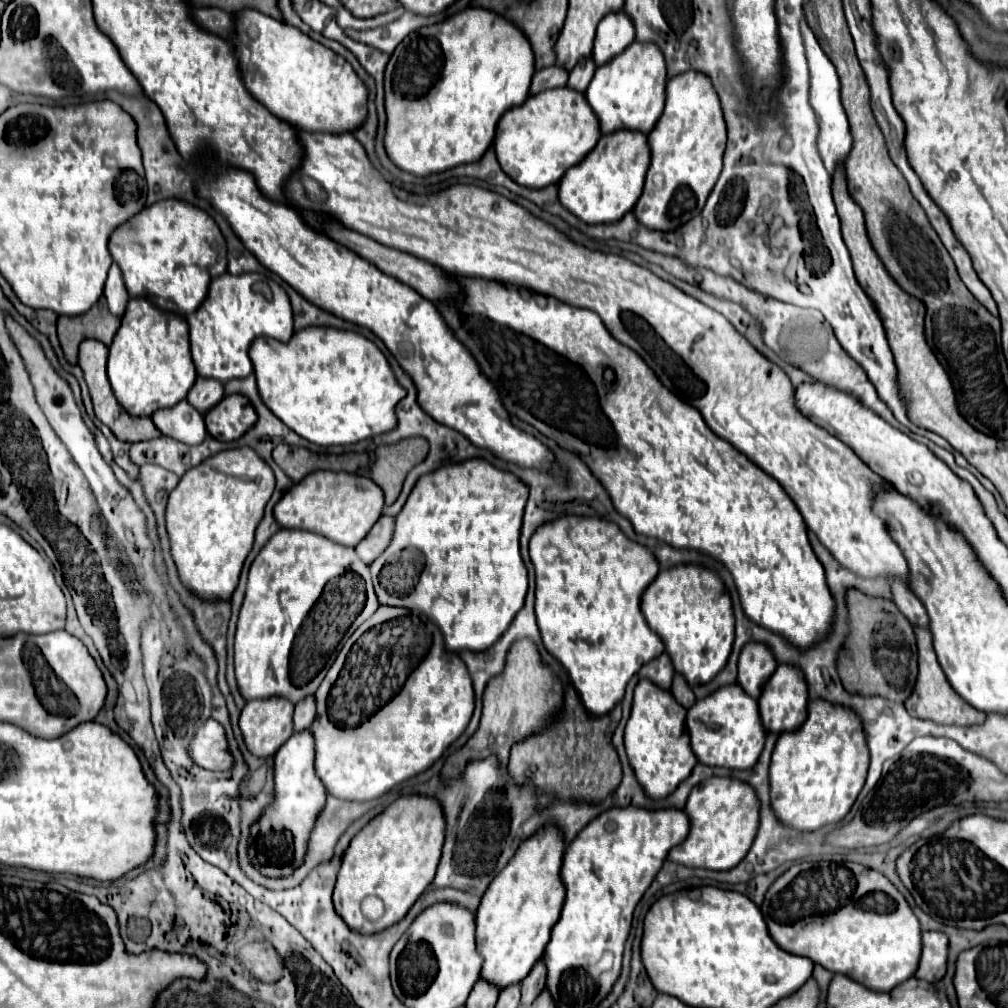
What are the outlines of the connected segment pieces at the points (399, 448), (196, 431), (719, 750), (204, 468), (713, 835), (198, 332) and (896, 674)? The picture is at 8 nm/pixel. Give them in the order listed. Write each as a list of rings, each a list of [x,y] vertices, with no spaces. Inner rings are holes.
[[[423,438],[403,440],[397,446],[377,448],[375,464],[371,468],[371,480],[383,490],[385,506],[391,506],[403,486],[407,472],[417,466],[429,452],[429,444]]]
[[[185,400],[175,404],[175,408],[155,412],[151,420],[161,430],[161,434],[187,446],[199,446],[207,436],[203,414],[195,412],[195,408],[191,408]]]
[[[739,684],[731,688],[721,688],[711,696],[695,702],[687,710],[687,728],[691,736],[691,750],[697,756],[697,762],[705,766],[719,766],[727,770],[747,770],[755,766],[759,752],[765,744],[765,732],[759,724],[757,700],[751,700]]]
[[[245,446],[219,452],[207,458],[203,464],[191,468],[191,472],[185,472],[177,488],[169,494],[165,508],[165,528],[169,534],[171,558],[177,566],[181,584],[199,600],[225,602],[231,598],[239,582],[243,562],[253,546],[255,528],[263,518],[263,510],[273,494],[273,488],[275,488],[275,476],[271,468],[251,448]]]
[[[709,778],[703,784],[697,784],[687,798],[685,814],[691,822],[689,834],[685,842],[669,852],[667,860],[687,868],[735,868],[749,852],[759,828],[759,800],[755,800],[755,792],[751,792],[747,784],[733,778]]]
[[[225,272],[209,286],[205,302],[187,318],[191,338],[191,358],[201,378],[213,378],[227,384],[233,378],[253,374],[249,348],[255,338],[275,338],[289,342],[293,332],[293,312],[285,290],[263,274],[231,276]],[[265,292],[267,298],[261,294]]]
[[[847,592],[851,636],[847,638],[837,670],[843,688],[851,694],[881,696],[889,702],[905,702],[917,682],[917,638],[893,602],[869,598],[861,592]]]

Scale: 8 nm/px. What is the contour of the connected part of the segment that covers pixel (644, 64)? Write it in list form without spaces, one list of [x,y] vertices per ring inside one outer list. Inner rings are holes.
[[[633,42],[631,48],[623,52],[623,56],[617,56],[615,60],[611,60],[611,64],[603,64],[603,68],[597,68],[589,88],[585,90],[585,100],[589,102],[589,106],[593,108],[599,120],[601,134],[613,134],[619,130],[637,130],[637,132],[649,134],[655,122],[659,120],[659,116],[663,114],[665,82],[667,82],[667,76],[665,76],[663,54],[659,52],[659,48],[655,48],[655,44],[635,44]]]

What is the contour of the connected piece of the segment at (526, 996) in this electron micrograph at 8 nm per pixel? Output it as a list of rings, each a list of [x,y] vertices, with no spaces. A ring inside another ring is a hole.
[[[539,960],[539,964],[535,964],[527,980],[523,980],[521,984],[521,1004],[531,1006],[535,998],[543,992],[543,988],[545,988],[545,968],[543,968],[543,960]]]

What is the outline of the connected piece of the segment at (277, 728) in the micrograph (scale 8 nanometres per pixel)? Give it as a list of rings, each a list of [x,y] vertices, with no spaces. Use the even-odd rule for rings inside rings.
[[[251,700],[241,710],[239,728],[243,742],[253,756],[273,756],[293,734],[291,732],[293,704],[287,700]]]

